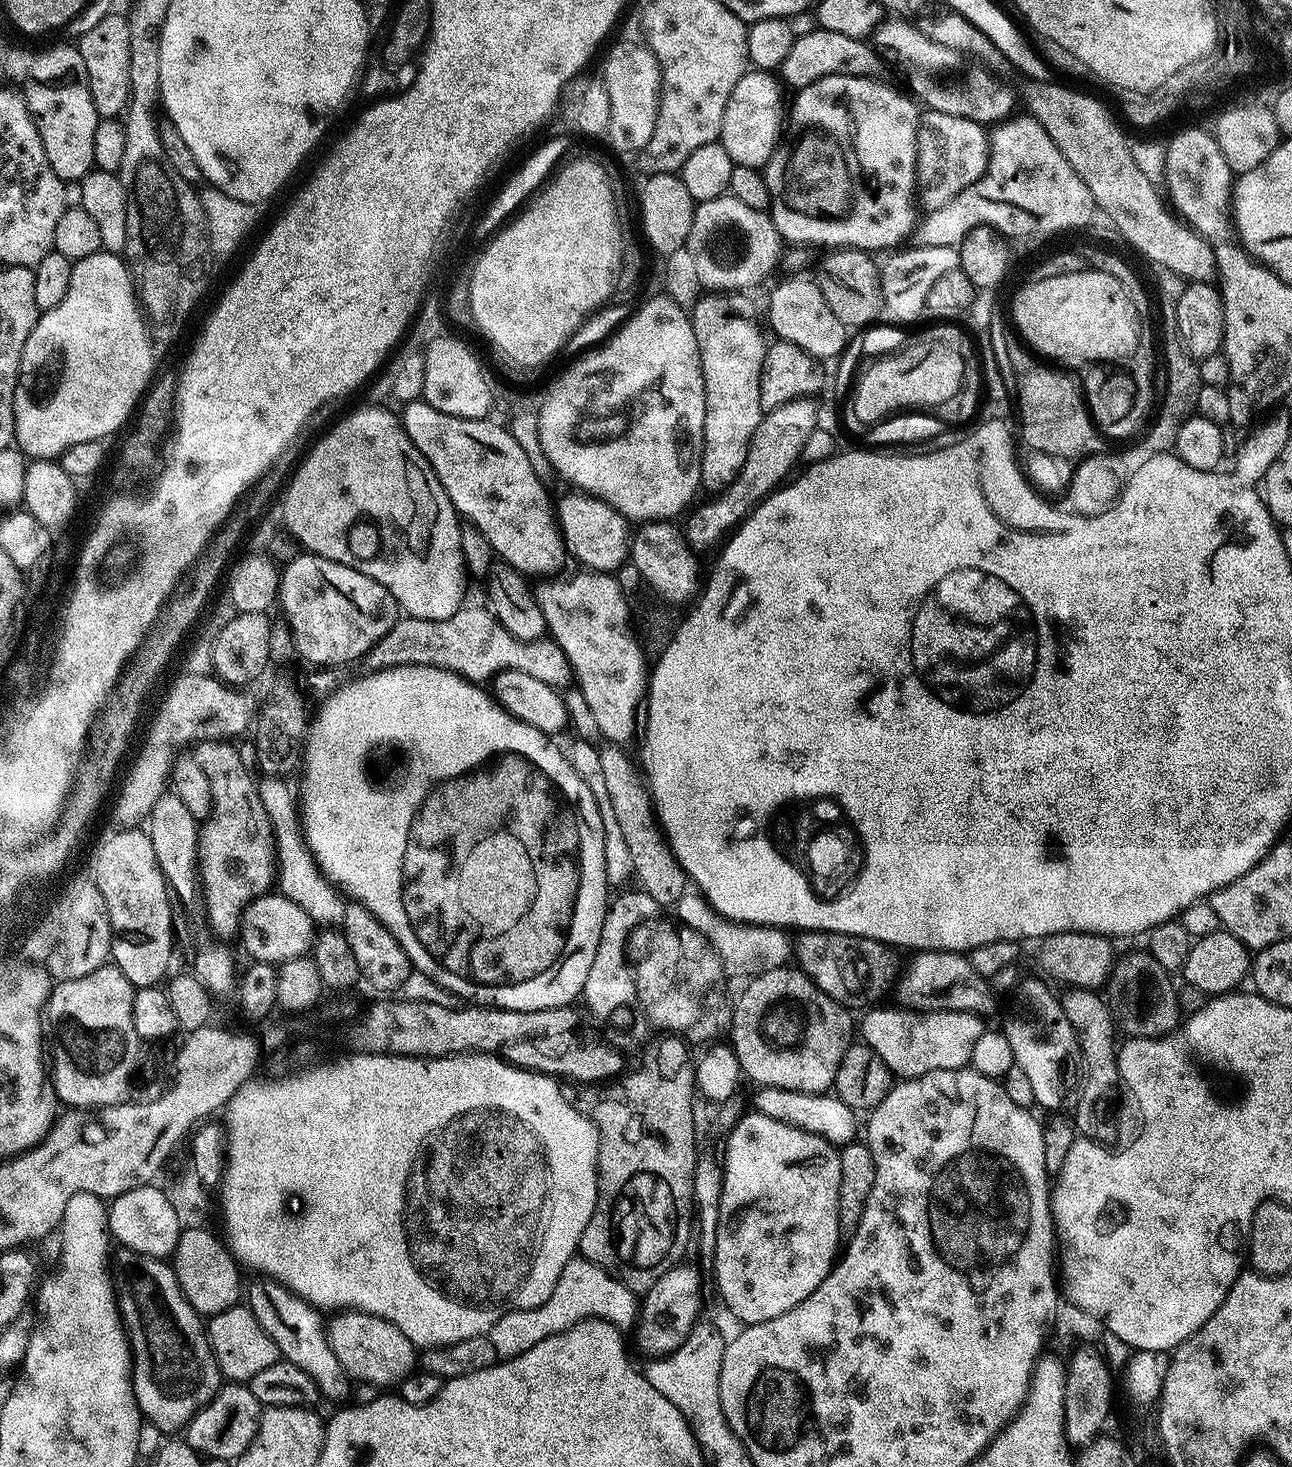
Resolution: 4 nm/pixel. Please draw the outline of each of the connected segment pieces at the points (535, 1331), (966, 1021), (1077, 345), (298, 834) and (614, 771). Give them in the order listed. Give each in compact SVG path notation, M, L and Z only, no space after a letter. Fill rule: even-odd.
M577 1254L566 1266L554 1286L554 1294L530 1310L507 1312L486 1335L494 1342L494 1350L500 1360L513 1360L518 1354L526 1354L530 1346L538 1346L542 1338L562 1334L570 1326L583 1320L605 1320L621 1330L631 1329L638 1315L638 1296L621 1280L611 1276L607 1270Z
M876 1008L873 1012L868 1012L864 1016L864 1021L859 1021L858 1032L862 1035L863 1043L869 1044L874 1050L874 1054L878 1054L878 1058L882 1058L882 1062L886 1062L886 1066L900 1078L911 1078L914 1076L921 1076L922 1074L930 1074L934 1070L954 1070L955 1068L965 1067L971 1061L974 1054L974 1045L978 1043L978 1038L982 1038L982 1034L986 1030L986 1024L980 1021L981 1017L975 1012L917 1012L915 1010L899 1010L892 1008L886 1010L884 1008Z
M1085 270L1078 274L1062 274L1058 278L1033 279L1031 283L1017 290L1012 300L1012 320L1016 323L1015 331L1023 337L1027 347L1041 357L1049 356L1052 360L1048 360L1057 365L1064 360L1084 360L1092 366L1106 358L1124 356L1124 352L1136 344L1136 332L1142 327L1142 317L1134 310L1134 302L1130 302L1118 278L1110 278L1105 272Z
M265 775L258 784L262 806L266 806L266 814L270 818L272 833L276 839L279 895L290 898L290 902L302 906L302 910L310 914L313 924L317 926L343 925L345 899L338 895L333 885L329 884L327 877L313 859L302 833L297 803L294 801L293 793L292 796L288 793L288 788L284 783L285 781L279 776Z
M603 745L599 749L600 765L604 775L604 786L612 803L613 813L619 823L624 841L628 847L636 880L640 880L641 889L652 896L659 907L677 905L677 902L688 890L687 873L678 863L672 848L659 832L651 797L647 789L642 788L626 756L625 749L619 745Z

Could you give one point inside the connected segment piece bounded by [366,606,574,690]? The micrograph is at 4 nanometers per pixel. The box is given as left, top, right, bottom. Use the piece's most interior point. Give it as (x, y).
(471, 643)

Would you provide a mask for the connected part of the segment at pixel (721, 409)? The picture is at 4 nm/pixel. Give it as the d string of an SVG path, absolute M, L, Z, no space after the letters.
M704 294L704 297L701 298L700 301L697 302L693 308L690 308L690 319L692 321L692 325L694 326L694 338L698 342L698 346L700 347L700 365L702 366L702 374L704 375L704 389L706 390L706 418L704 419L704 449L700 451L700 483L703 485L705 489L707 488L718 488L717 490L725 490L731 487L731 485L735 482L737 478L740 477L740 472L743 470L743 463L747 460L747 452L748 447L751 444L752 435L755 432L755 428L759 426L759 422L762 417L762 409L760 407L760 375L762 374L762 366L764 365L764 359L766 358L766 354L768 353L768 344L766 343L766 339L764 340L764 336L760 333L760 328L755 324L754 321L748 320L752 316L752 308L747 304L746 301L740 300L744 298L737 298L732 294Z

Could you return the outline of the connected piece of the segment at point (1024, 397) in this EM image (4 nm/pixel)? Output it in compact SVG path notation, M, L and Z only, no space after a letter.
M1050 366L1046 372L1028 372L1024 380L1014 380L1014 404L1018 409L1018 416L1020 412L1018 432L1025 444L1029 444L1033 450L1042 450L1051 456L1080 462L1085 456L1103 453L1106 440L1093 420L1089 405L1086 403L1085 393L1080 384L1076 385L1075 378L1077 378L1075 375L1056 366Z

